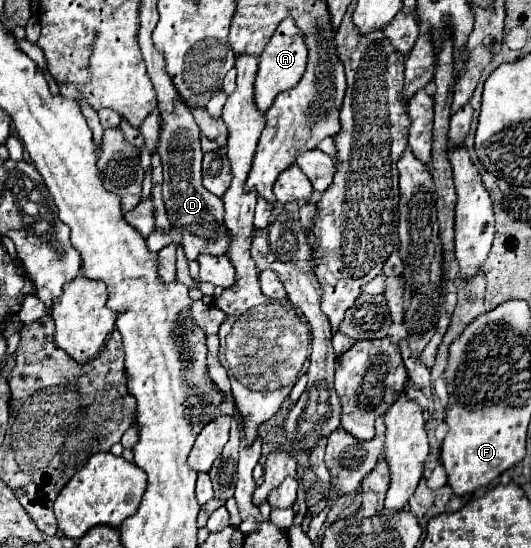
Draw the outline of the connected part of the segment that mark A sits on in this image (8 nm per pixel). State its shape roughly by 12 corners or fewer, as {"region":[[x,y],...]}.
{"region":[[284,19],[260,55],[256,105],[264,113],[306,71],[306,43]]}

